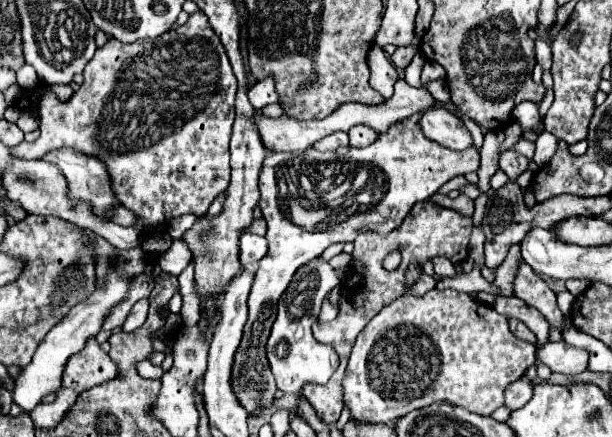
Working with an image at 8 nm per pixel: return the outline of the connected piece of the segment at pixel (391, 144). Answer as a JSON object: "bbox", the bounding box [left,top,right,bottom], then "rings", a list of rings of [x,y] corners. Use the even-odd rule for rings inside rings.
{"bbox":[232,114,480,414],"rings":[[[416,114],[416,116],[412,116],[412,118],[408,118],[408,120],[402,120],[402,122],[396,122],[394,126],[390,126],[390,130],[386,132],[386,134],[382,134],[382,136],[378,136],[378,140],[376,142],[372,142],[370,146],[366,146],[366,148],[352,148],[350,150],[350,154],[348,156],[338,156],[338,154],[320,154],[320,152],[316,152],[316,150],[306,150],[304,154],[288,154],[288,152],[274,152],[274,154],[270,154],[266,160],[264,160],[264,166],[262,166],[262,170],[260,170],[260,210],[262,210],[262,214],[264,214],[264,220],[266,220],[266,224],[268,224],[268,232],[266,232],[266,240],[268,240],[268,254],[258,262],[258,272],[256,272],[256,282],[254,282],[254,286],[252,286],[252,290],[250,290],[250,296],[248,296],[248,322],[246,322],[246,326],[244,326],[244,334],[242,334],[242,342],[240,342],[240,346],[238,346],[238,350],[236,350],[236,354],[234,354],[234,364],[232,364],[232,390],[234,390],[234,394],[236,394],[236,398],[240,400],[240,404],[244,406],[244,410],[248,410],[248,414],[252,414],[254,410],[268,410],[272,404],[274,404],[274,394],[276,394],[276,380],[274,380],[274,374],[272,374],[272,370],[270,370],[270,364],[268,364],[268,358],[266,358],[266,342],[268,342],[268,336],[270,336],[270,330],[272,330],[272,324],[274,324],[274,320],[276,320],[276,304],[278,304],[278,298],[284,294],[284,290],[288,288],[288,284],[290,284],[290,280],[292,280],[292,274],[304,264],[304,262],[310,262],[312,258],[316,258],[316,256],[320,256],[330,244],[336,244],[336,242],[354,242],[354,238],[356,238],[356,232],[360,232],[360,230],[372,230],[372,228],[376,228],[376,232],[388,232],[388,230],[394,230],[396,226],[400,226],[400,222],[404,220],[404,216],[412,210],[412,206],[416,204],[416,202],[422,202],[422,200],[426,200],[426,198],[430,198],[442,184],[446,184],[450,178],[454,178],[454,176],[458,176],[458,174],[468,174],[468,172],[476,172],[478,170],[478,166],[480,166],[480,150],[472,144],[470,148],[466,148],[466,150],[448,150],[448,148],[444,148],[444,146],[438,146],[438,142],[432,142],[432,140],[428,140],[428,138],[424,138],[424,134],[420,134],[420,128],[418,128],[418,118],[420,118],[420,114]],[[370,182],[370,186],[372,186],[372,200],[368,202],[368,204],[360,204],[358,200],[356,200],[356,194],[366,186]]]}

